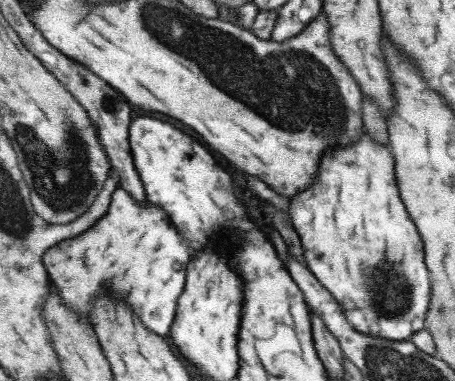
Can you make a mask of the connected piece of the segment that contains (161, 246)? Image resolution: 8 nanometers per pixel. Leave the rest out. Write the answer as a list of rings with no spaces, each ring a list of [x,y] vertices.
[[[117,187],[113,192],[108,213],[96,222],[86,233],[74,239],[63,241],[46,250],[45,268],[49,277],[58,285],[62,299],[78,313],[84,313],[92,324],[92,309],[96,299],[102,293],[112,293],[122,297],[132,305],[144,325],[159,336],[170,334],[178,310],[178,302],[184,293],[187,282],[187,270],[193,260],[190,245],[186,243],[181,230],[175,226],[166,210],[150,203],[141,204],[129,191]]]

